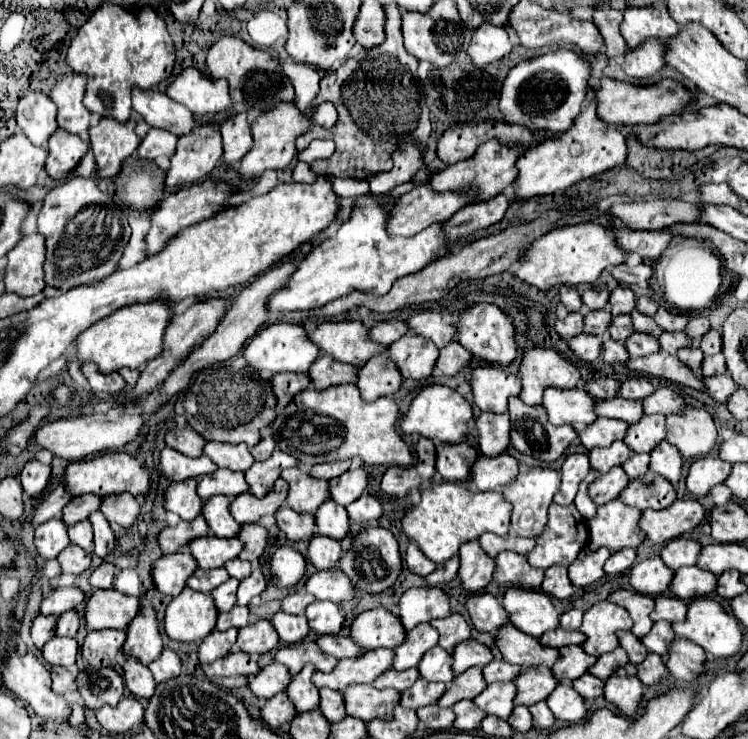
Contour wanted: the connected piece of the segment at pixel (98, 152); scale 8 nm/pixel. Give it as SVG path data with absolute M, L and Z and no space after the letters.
M103 117L99 125L89 129L91 135L91 151L97 161L97 173L101 177L113 177L119 173L125 157L133 155L139 145L139 135L135 133L135 121L127 123L111 121L111 117Z

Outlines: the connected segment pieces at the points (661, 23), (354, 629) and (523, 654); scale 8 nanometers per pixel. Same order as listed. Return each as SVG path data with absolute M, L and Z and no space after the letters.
M645 5L645 7L627 7L623 13L621 33L629 47L637 47L647 37L667 39L679 31L679 25L671 19L667 5Z
M377 607L371 611L363 611L355 617L355 621L349 627L349 637L355 639L355 643L363 651L379 647L395 649L403 643L405 629L397 615L383 607Z
M511 623L503 625L503 629L497 631L495 645L507 663L519 667L531 667L531 665L551 667L559 655L557 649L541 645L535 637L515 629Z

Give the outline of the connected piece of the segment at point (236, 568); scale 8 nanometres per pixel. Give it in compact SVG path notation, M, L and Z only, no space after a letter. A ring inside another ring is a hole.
M231 559L231 561L227 561L225 569L227 569L227 573L229 573L231 577L235 577L235 579L241 581L241 579L249 577L249 573L251 573L251 563L249 563L249 561L241 561L241 559Z

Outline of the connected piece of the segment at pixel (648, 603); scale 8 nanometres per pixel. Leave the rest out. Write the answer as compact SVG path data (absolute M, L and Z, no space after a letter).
M619 589L613 591L609 595L609 601L625 607L633 619L633 627L631 633L635 637L643 637L649 633L653 621L649 619L649 613L653 611L653 597L651 595L643 595L637 591L627 591L627 589Z

